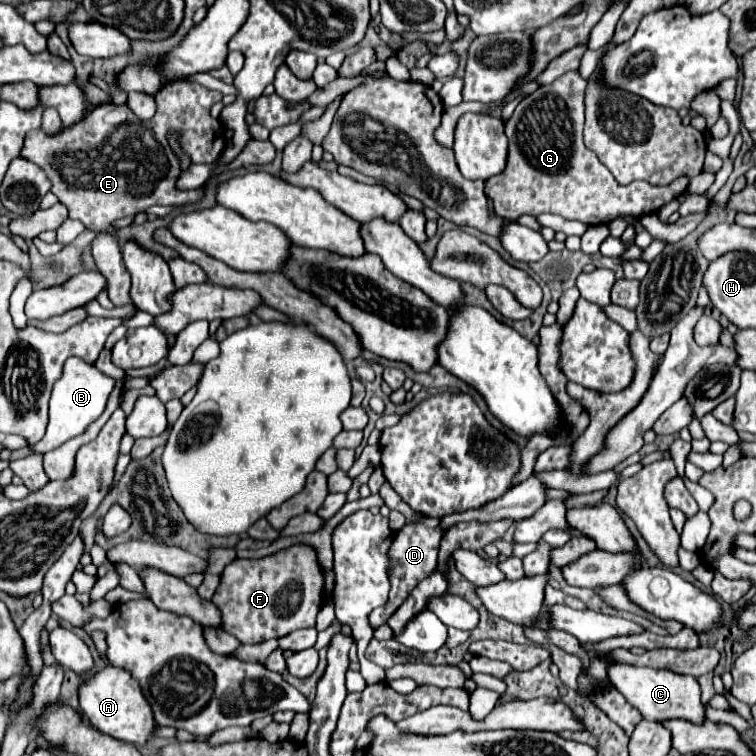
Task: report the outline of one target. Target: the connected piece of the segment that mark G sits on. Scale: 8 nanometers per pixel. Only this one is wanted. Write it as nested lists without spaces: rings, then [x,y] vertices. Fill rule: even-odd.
[[[568,71],[568,73],[564,73],[562,77],[558,77],[554,83],[546,85],[542,91],[534,91],[534,93],[530,93],[526,99],[522,99],[522,101],[518,103],[516,111],[512,113],[510,121],[506,123],[506,137],[508,137],[508,141],[510,141],[506,169],[504,169],[504,173],[498,173],[496,177],[490,177],[490,179],[486,181],[486,193],[488,193],[490,199],[494,201],[494,211],[496,211],[498,217],[504,217],[504,219],[508,219],[508,221],[516,221],[516,217],[520,217],[520,215],[524,215],[524,213],[534,215],[534,217],[536,217],[536,215],[542,215],[542,213],[554,213],[554,215],[560,215],[560,217],[564,217],[564,219],[578,219],[578,221],[582,221],[582,223],[586,223],[586,225],[600,225],[600,223],[606,223],[606,221],[616,219],[618,215],[642,217],[642,215],[648,215],[648,213],[656,213],[664,203],[668,203],[668,201],[676,199],[680,193],[684,193],[684,189],[688,187],[688,179],[686,179],[686,177],[680,177],[680,179],[672,181],[672,183],[666,185],[666,187],[654,187],[654,185],[650,185],[650,183],[646,183],[646,181],[634,181],[634,183],[630,183],[630,185],[618,185],[618,183],[616,183],[616,179],[612,177],[612,173],[610,173],[610,171],[598,161],[598,157],[596,157],[592,151],[588,151],[588,149],[584,147],[584,143],[582,143],[584,91],[586,91],[586,85],[588,85],[588,81],[580,75],[580,71]]]

